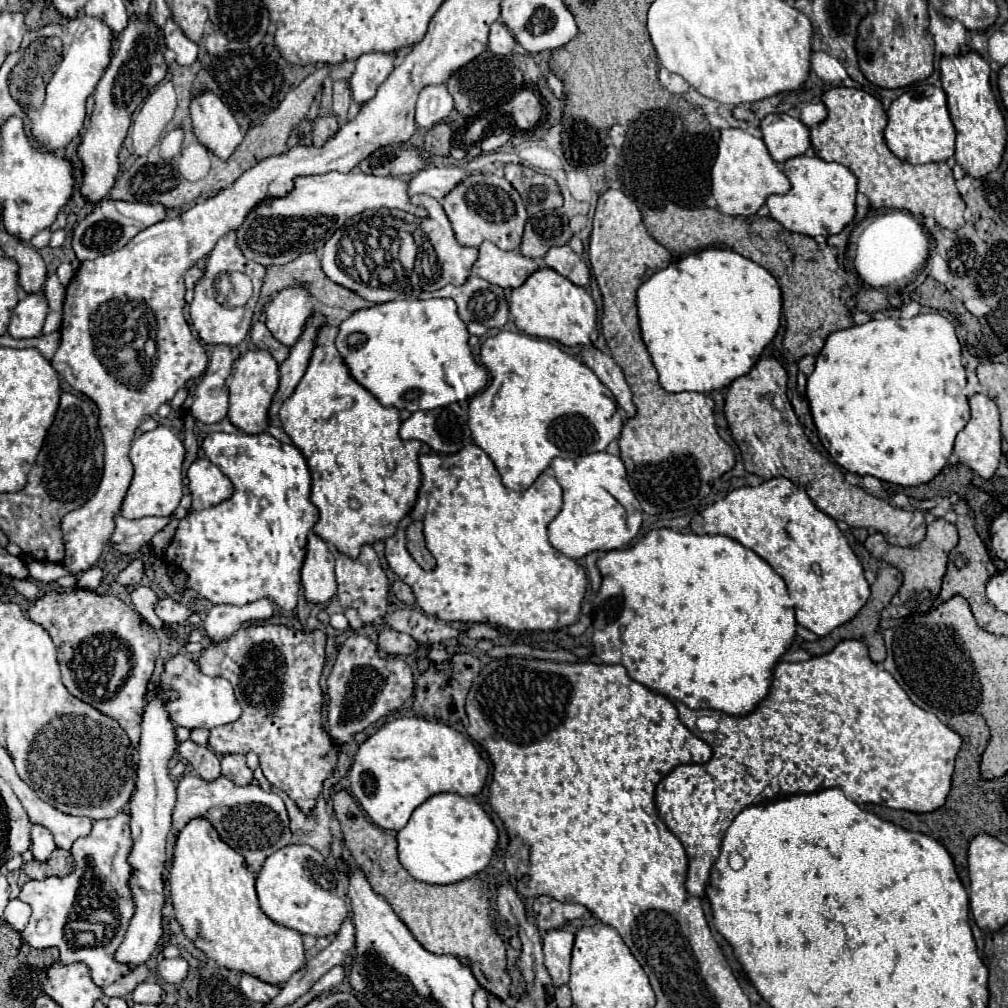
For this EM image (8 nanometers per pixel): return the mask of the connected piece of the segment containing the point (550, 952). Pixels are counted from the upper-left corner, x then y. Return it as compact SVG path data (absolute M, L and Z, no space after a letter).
M548 930L544 936L544 964L554 986L562 986L570 978L570 954L574 934L568 930Z

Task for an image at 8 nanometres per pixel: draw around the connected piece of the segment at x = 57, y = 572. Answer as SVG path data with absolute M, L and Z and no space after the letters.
M34 560L32 564L28 564L28 572L30 572L32 580L42 580L42 582L52 582L52 580L58 580L60 576L74 574L74 572L68 572L66 568L62 568L60 564L38 562L38 560Z

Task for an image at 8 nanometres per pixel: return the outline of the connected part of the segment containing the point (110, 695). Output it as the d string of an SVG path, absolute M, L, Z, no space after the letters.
M74 588L68 592L46 592L28 610L30 620L42 624L58 648L62 682L70 694L114 718L138 746L144 696L160 654L156 630L130 606L112 594L94 594Z

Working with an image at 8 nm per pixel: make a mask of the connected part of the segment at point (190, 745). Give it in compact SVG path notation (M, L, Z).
M186 740L178 746L178 752L182 758L186 758L192 764L192 768L200 778L214 780L220 776L220 760L210 748L194 744L192 740Z

